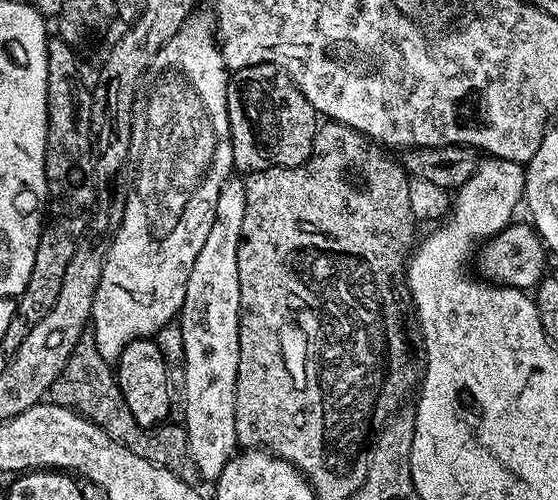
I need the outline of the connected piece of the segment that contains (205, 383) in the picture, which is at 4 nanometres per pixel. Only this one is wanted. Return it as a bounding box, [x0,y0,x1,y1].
[178,178,246,482]

